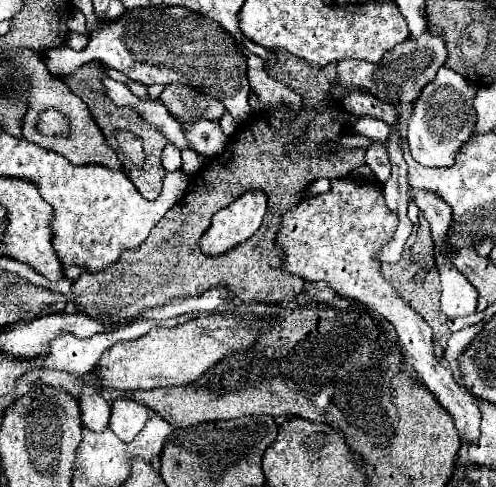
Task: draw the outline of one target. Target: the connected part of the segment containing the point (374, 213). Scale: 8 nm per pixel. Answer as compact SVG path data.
M332 179L332 189L328 193L314 195L282 215L278 243L286 253L284 271L290 271L304 281L326 281L344 297L352 297L392 321L400 337L398 345L404 363L408 363L408 369L412 369L418 379L424 381L424 387L428 387L438 403L452 415L460 441L466 445L476 443L476 439L480 437L478 403L468 397L468 391L462 389L454 381L452 373L438 363L434 355L432 329L408 303L398 297L396 289L392 289L392 285L382 279L380 263L374 259L374 255L392 239L396 225L398 217L386 209L382 187L378 187L378 183Z

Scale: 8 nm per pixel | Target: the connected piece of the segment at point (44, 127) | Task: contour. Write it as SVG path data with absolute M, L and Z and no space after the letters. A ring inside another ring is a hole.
M44 111L38 123L38 129L44 135L66 135L68 133L68 121L64 115L60 115L60 111Z

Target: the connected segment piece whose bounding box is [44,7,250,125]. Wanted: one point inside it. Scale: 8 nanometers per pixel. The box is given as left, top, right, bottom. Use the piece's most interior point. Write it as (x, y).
(165, 45)

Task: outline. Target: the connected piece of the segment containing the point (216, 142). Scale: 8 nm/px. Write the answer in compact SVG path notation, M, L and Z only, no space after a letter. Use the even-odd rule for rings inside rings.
M200 119L194 125L182 123L182 129L184 129L184 135L188 137L188 141L192 143L192 147L208 159L220 155L228 143L228 137L220 131L218 121Z

